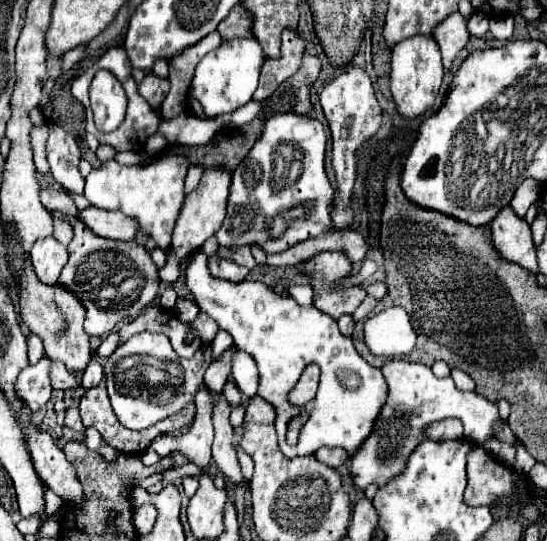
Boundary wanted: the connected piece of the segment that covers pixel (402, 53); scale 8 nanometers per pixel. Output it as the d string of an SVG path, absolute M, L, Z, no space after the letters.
M411 36L395 44L391 52L391 94L397 104L397 112L405 118L415 118L427 112L439 92L443 80L441 50L433 36Z

